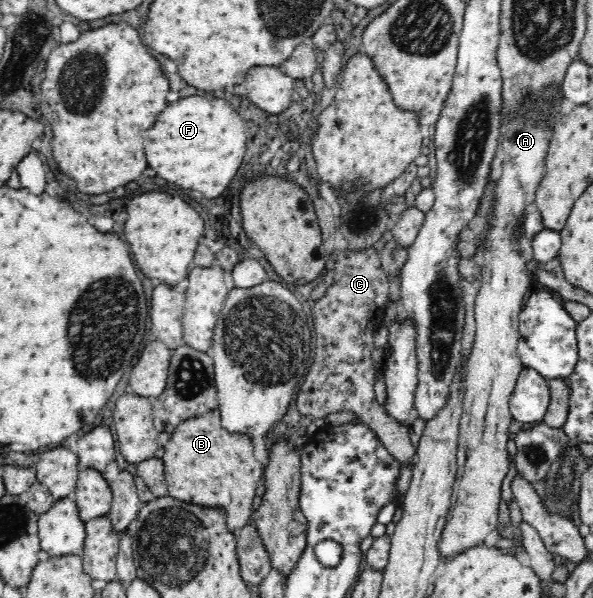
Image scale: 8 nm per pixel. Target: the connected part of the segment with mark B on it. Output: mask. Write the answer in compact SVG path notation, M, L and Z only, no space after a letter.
M218 408L209 411L206 415L187 419L179 424L171 433L169 442L165 445L164 476L167 482L168 495L172 498L191 503L197 506L222 508L227 517L227 525L231 533L237 533L241 527L251 522L253 499L255 491L261 483L264 469L255 458L252 439L247 435L230 433L220 421Z

